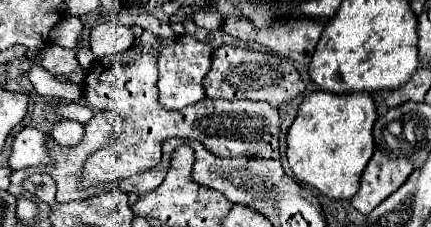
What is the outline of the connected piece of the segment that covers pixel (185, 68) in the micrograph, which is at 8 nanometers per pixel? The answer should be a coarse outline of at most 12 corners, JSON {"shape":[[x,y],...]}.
{"shape":[[189,34],[157,48],[159,104],[205,98],[213,48]]}

